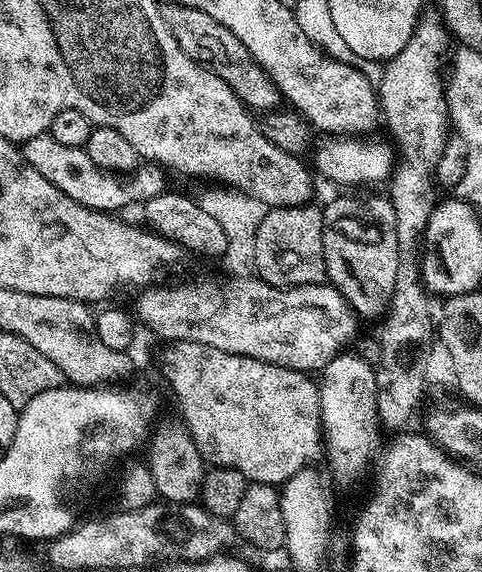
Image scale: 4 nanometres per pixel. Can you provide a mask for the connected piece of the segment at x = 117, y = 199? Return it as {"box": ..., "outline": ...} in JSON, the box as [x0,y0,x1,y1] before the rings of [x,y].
{"box":[21,132,167,212],"outline":[[[49,132],[40,136],[32,136],[32,140],[21,143],[22,155],[48,180],[48,184],[56,184],[64,196],[76,200],[76,204],[84,204],[89,210],[103,212],[122,212],[125,206],[144,204],[152,200],[152,196],[167,193],[167,171],[157,164],[139,164],[129,172],[105,170],[88,156],[85,148],[60,144]]]}

